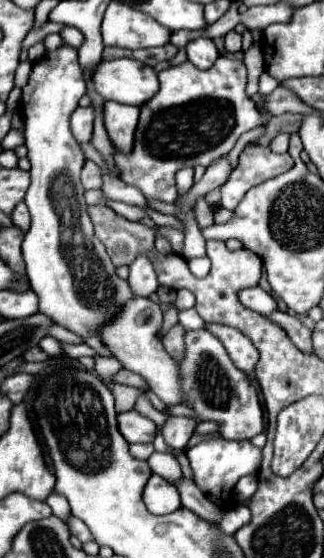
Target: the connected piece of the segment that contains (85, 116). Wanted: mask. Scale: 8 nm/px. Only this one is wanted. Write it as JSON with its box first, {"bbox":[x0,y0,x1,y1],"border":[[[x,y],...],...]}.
{"bbox":[70,108,94,142],"border":[[[76,108],[72,118],[70,118],[70,128],[72,134],[78,142],[90,142],[92,140],[92,130],[94,130],[94,108]]]}

